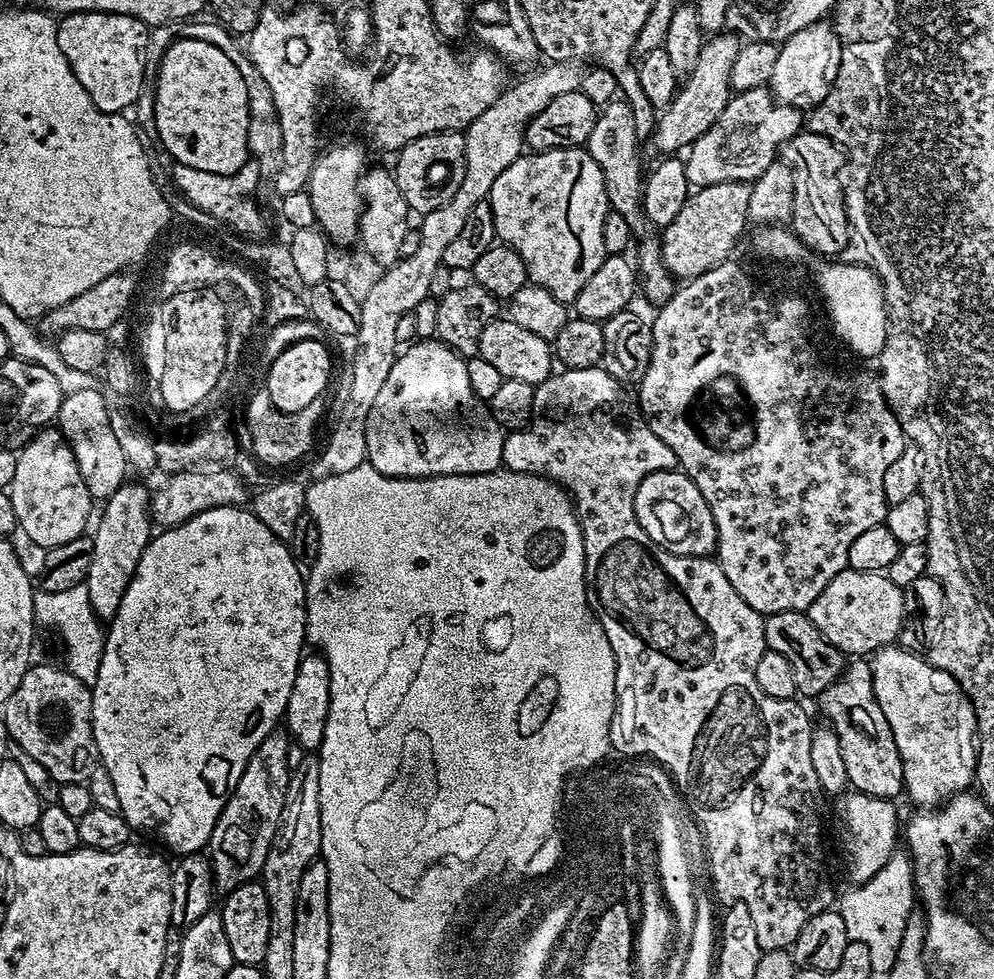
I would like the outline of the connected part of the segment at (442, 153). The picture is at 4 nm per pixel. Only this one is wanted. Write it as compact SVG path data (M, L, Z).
M414 138L395 153L394 175L399 190L413 213L423 214L446 206L462 183L464 173L464 138Z

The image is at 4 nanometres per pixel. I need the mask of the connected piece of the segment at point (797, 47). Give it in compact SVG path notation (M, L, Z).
M827 19L814 22L798 30L779 45L770 91L781 105L799 106L811 110L823 105L833 91L836 75L842 72L842 49L840 34Z

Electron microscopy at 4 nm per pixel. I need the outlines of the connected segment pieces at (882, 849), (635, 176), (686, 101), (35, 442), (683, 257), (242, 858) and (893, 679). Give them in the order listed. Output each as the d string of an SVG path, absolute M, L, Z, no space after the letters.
M849 791L840 804L840 820L844 823L844 840L848 843L848 876L853 885L866 883L885 866L892 852L897 851L896 835L901 835L902 820L896 817L896 804L890 800Z
M617 98L599 109L586 147L590 158L594 158L602 170L611 211L629 218L639 217L644 203L646 176L643 171L640 173L639 144L642 144L642 137L634 134L634 110L627 100Z
M728 30L709 35L705 39L698 66L694 66L694 72L683 81L682 87L659 113L656 131L650 140L656 143L658 151L664 152L660 154L676 154L679 148L687 149L718 121L718 116L734 95L730 74L741 45L741 37Z
M56 426L43 428L19 449L10 495L19 531L24 531L40 550L74 542L74 538L85 535L84 527L88 519L89 524L93 519L92 495L86 490L86 482L82 482L82 470L78 470L72 447Z
M726 181L697 187L689 195L682 210L678 210L678 218L674 218L674 222L659 233L664 265L671 270L673 277L684 282L693 280L698 274L706 274L706 270L723 264L733 255L744 227L750 224L751 193L751 183Z
M277 730L266 734L258 742L258 750L250 754L242 778L232 788L226 806L212 831L210 841L210 863L212 878L221 893L233 892L238 886L253 883L261 875L267 851L279 830L283 802L290 771L286 766L286 752L290 743L287 731Z
M888 645L880 648L879 651L871 655L869 668L872 674L872 685L874 686L875 700L882 708L882 712L886 716L887 722L890 724L891 732L894 734L895 746L898 747L899 757L902 758L903 764L903 780L905 795L920 806L928 806L927 808L936 808L944 803L945 800L951 799L961 792L967 791L975 781L976 774L976 749L978 747L978 737L976 735L976 712L966 695L960 688L960 684L953 678L950 672L938 670L925 657L919 653L909 652L907 649L901 648L899 645Z

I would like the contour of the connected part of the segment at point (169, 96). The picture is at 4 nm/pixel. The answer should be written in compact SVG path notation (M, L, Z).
M177 38L164 51L156 89L156 132L177 164L234 175L250 159L247 88L238 66L208 42Z

